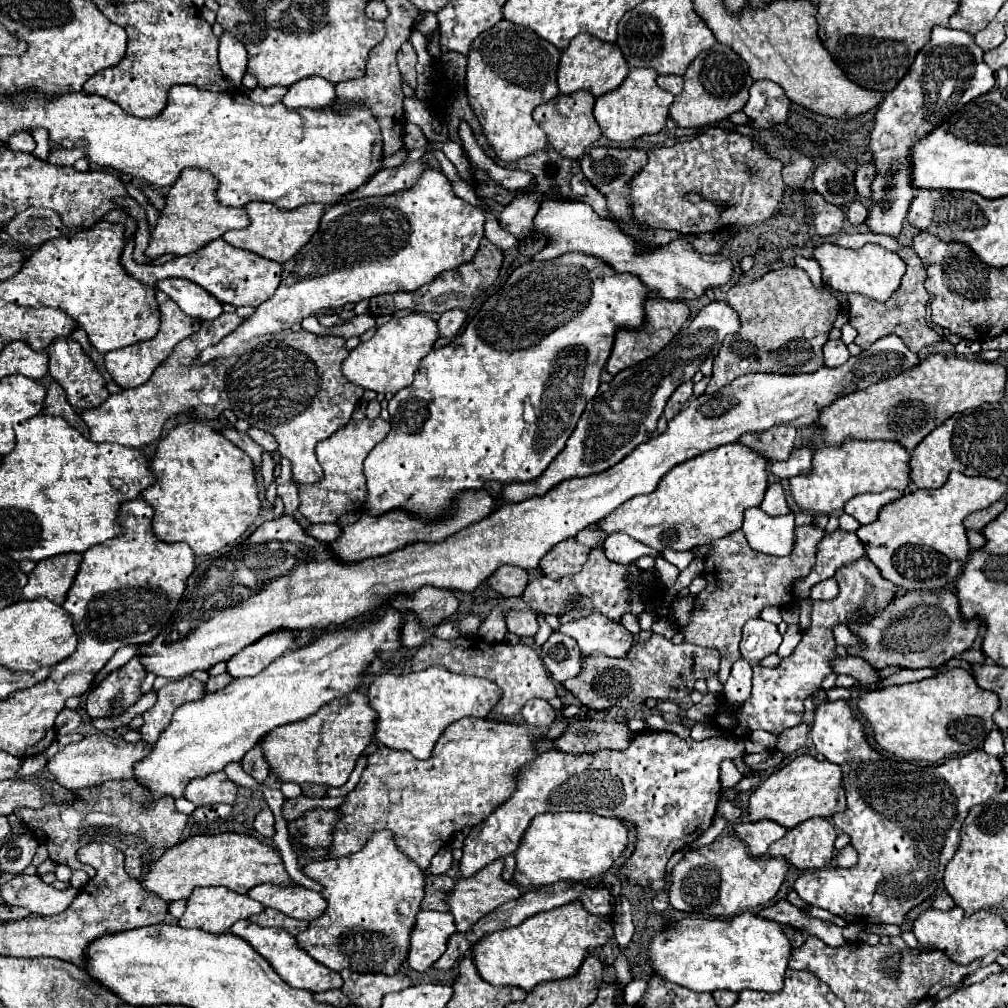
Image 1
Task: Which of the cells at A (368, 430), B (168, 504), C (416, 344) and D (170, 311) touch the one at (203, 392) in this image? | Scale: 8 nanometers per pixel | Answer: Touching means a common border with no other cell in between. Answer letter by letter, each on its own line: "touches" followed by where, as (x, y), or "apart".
A: touches (317, 458)
B: touches (199, 420)
C: touches (346, 377)
D: touches (165, 360)

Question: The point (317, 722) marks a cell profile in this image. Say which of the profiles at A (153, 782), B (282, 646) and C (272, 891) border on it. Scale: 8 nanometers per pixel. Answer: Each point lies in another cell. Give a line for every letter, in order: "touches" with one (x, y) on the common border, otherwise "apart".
A: touches (309, 716)
B: apart
C: apart

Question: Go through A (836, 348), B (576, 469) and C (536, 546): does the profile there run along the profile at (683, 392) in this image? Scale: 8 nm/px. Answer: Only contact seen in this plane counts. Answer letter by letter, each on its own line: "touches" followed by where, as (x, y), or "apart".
A: apart
B: touches (673, 392)
C: touches (681, 409)

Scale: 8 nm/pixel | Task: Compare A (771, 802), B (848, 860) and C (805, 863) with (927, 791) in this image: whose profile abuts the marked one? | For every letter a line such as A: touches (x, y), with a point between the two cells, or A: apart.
A: touches (842, 786)
B: touches (852, 865)
C: touches (817, 869)

